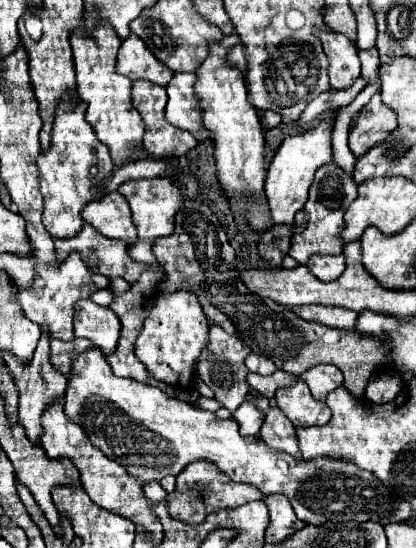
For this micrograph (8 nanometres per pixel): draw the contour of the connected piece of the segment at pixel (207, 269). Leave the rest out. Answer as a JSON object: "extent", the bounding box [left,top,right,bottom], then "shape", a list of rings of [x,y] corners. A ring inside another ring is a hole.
{"extent":[153,201,387,399],"shape":[[[185,201],[185,207],[175,217],[175,225],[173,235],[157,239],[153,245],[153,253],[165,269],[165,279],[159,283],[163,291],[173,293],[183,289],[195,293],[211,323],[223,327],[235,337],[241,337],[253,353],[269,357],[281,371],[299,377],[303,371],[319,363],[339,367],[345,375],[345,389],[353,397],[363,399],[369,375],[381,361],[387,359],[387,351],[379,341],[373,337],[361,337],[355,331],[341,331],[303,321],[285,305],[251,293],[241,281],[235,251],[229,245],[219,219],[203,201]],[[179,231],[185,231],[191,239],[187,243],[179,243]]]}

